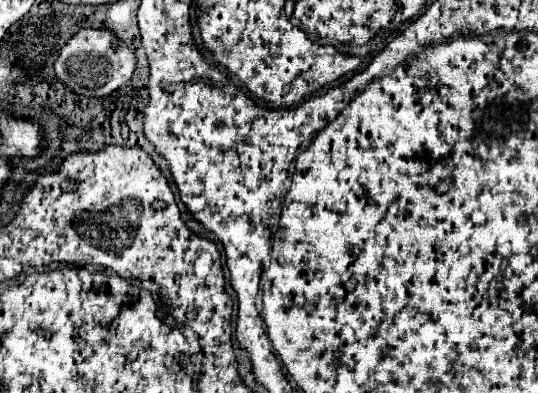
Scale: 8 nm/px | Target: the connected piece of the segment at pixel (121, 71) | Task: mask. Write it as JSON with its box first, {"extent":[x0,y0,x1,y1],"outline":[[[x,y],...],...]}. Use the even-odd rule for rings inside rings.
{"extent":[54,28,136,98],"outline":[[[90,28],[74,34],[62,46],[60,56],[54,64],[60,82],[64,82],[72,92],[88,98],[102,98],[118,90],[132,78],[134,68],[136,68],[136,58],[124,42],[120,42],[110,30],[90,30]]]}

